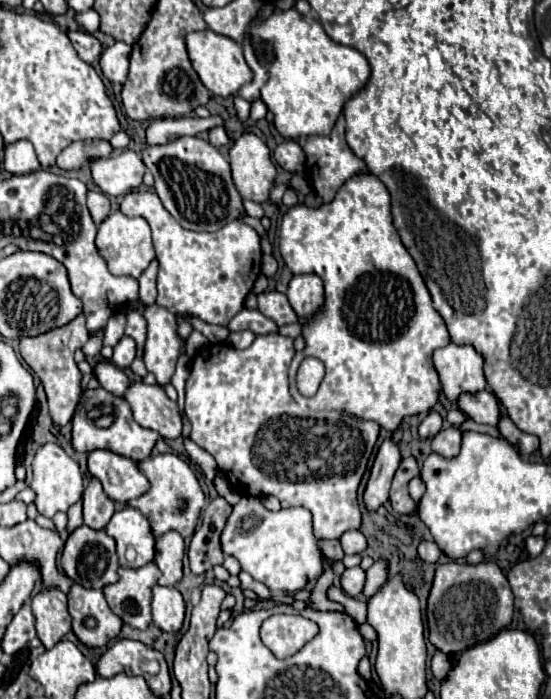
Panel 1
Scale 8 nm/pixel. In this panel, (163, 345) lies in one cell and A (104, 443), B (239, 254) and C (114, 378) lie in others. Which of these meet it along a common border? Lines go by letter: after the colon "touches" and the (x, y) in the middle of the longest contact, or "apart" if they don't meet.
A: apart
B: touches (166, 308)
C: apart

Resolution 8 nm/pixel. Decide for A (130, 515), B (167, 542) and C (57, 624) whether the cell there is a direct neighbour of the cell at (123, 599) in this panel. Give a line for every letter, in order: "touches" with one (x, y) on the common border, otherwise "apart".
A: touches (136, 567)
B: touches (159, 569)
C: apart

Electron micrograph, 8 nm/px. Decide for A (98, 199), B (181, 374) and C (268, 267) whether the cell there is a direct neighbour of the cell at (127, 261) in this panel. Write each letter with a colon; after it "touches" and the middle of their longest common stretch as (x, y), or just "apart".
A: touches (105, 218)
B: apart
C: apart

